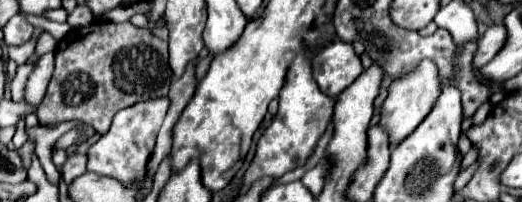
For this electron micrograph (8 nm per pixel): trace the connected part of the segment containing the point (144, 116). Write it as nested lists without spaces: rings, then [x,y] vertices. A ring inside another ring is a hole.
[[[161,97],[161,99],[151,99],[151,101],[135,103],[133,107],[121,109],[113,119],[111,129],[97,143],[93,143],[89,147],[87,171],[93,171],[97,175],[115,177],[123,183],[131,183],[133,179],[141,179],[145,175],[145,165],[155,149],[155,137],[161,129],[167,107],[169,107],[169,99]]]

